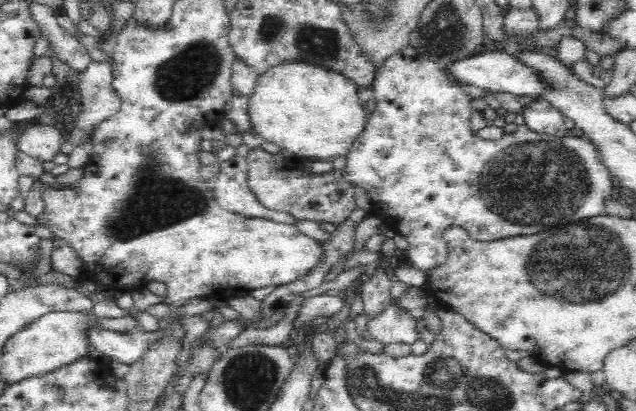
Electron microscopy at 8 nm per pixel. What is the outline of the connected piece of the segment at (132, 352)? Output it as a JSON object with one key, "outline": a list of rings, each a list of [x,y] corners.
{"outline":[[[94,327],[90,331],[89,345],[92,345],[104,355],[104,359],[111,361],[117,361],[118,363],[125,363],[130,365],[134,361],[140,359],[144,352],[148,351],[156,342],[160,342],[164,339],[166,335],[165,331],[154,331],[153,333],[146,332],[145,330],[140,331],[130,331],[130,333],[119,333],[112,332],[109,330],[104,330],[99,327]]]}

